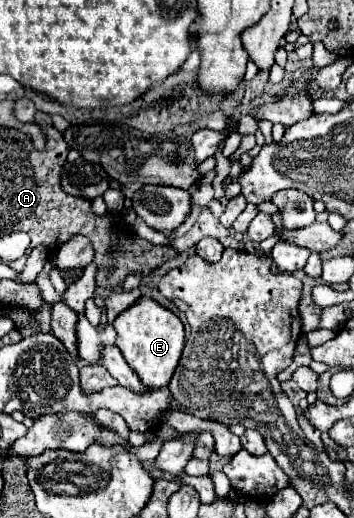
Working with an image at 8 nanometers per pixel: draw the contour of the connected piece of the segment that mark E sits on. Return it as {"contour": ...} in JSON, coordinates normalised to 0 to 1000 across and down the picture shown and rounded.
{"contour":[[[401,575],[322,618],[322,633],[333,645],[328,668],[345,676],[350,695],[390,722],[401,741],[418,745],[418,753],[475,745],[520,672],[520,629],[508,614],[446,583]]]}

